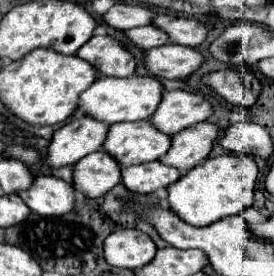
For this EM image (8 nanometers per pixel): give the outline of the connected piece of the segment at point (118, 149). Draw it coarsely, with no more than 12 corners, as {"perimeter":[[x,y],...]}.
{"perimeter":[[149,121],[109,127],[103,149],[121,165],[169,151],[171,137]]}

